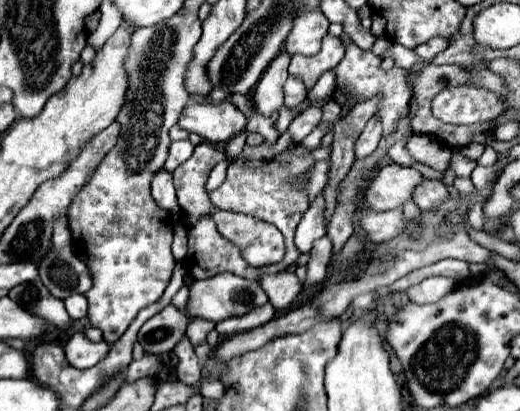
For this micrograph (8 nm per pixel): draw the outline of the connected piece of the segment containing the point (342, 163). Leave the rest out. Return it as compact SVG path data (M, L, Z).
M370 99L364 103L358 103L350 109L350 113L346 113L344 117L340 117L334 123L334 143L332 143L332 155L330 155L330 175L328 175L328 185L322 191L324 197L324 223L328 225L336 203L338 203L338 189L340 183L344 181L344 177L348 175L348 171L354 165L354 141L358 139L358 135L362 133L364 125L368 123L368 119L374 115L374 111L378 109L378 99Z

